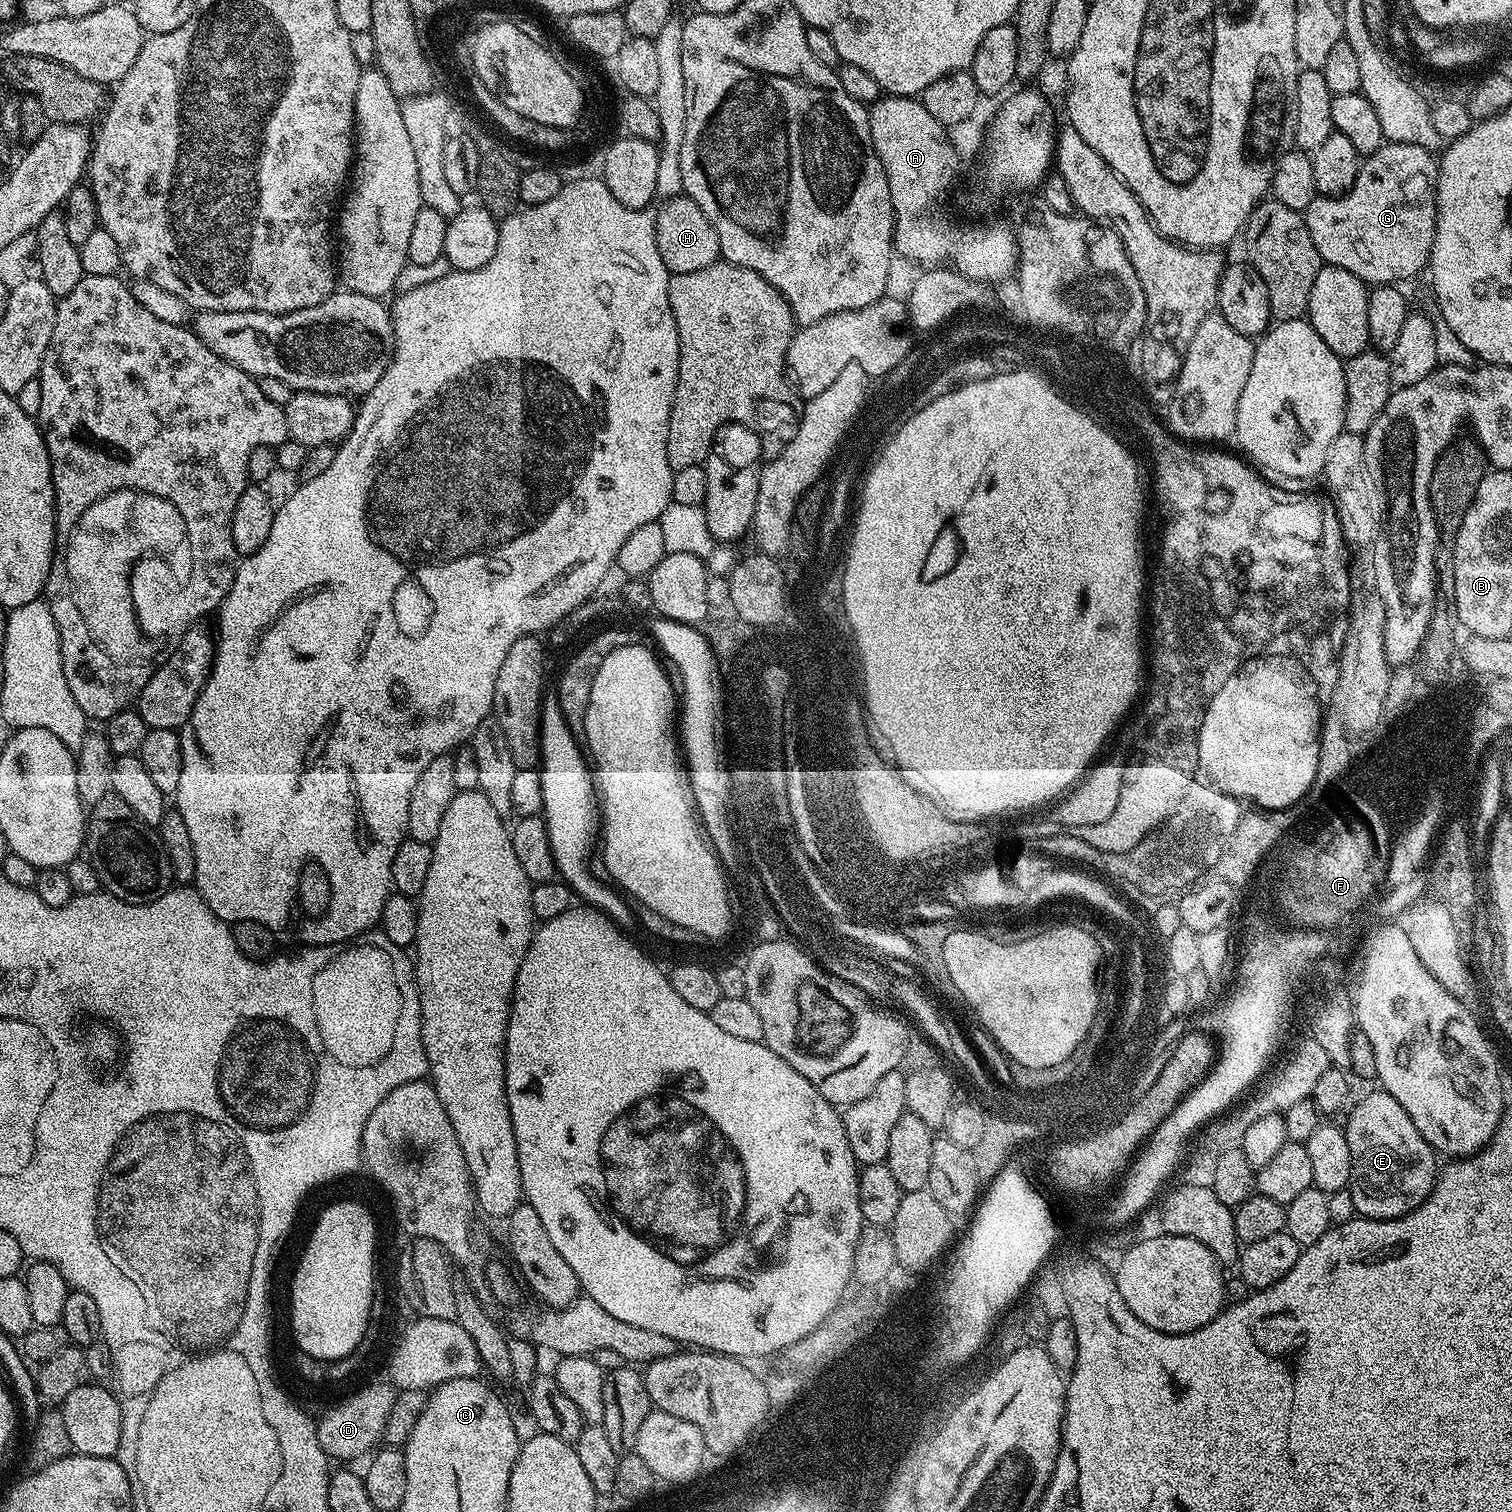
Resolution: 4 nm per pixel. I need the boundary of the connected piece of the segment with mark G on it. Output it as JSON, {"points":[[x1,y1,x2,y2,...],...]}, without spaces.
{"points":[[1386,142,1360,166,1354,186,1341,197,1317,196,1302,215,1323,263,1350,270,1370,286,1395,285,1416,275,1431,259,1433,236,1436,233,1435,155,1424,147,1409,143]]}

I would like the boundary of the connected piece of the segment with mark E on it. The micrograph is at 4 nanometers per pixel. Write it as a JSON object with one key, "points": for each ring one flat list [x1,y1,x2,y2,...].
{"points":[[1375,1091,1353,1106,1348,1124,1343,1125,1352,1159,1350,1191,1357,1217,1393,1220,1415,1210,1432,1192,1438,1175,1438,1156,1396,1099,1389,1092]]}

